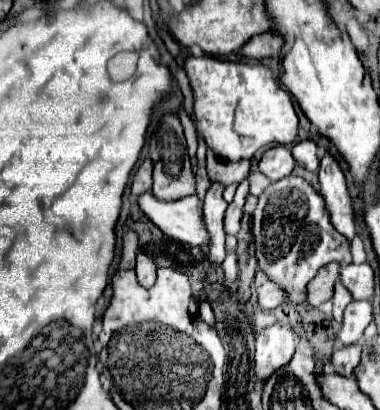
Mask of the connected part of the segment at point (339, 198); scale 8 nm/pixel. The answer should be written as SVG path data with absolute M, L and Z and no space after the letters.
M329 154L321 160L319 166L319 194L325 200L331 224L351 242L355 238L351 196L341 166Z

